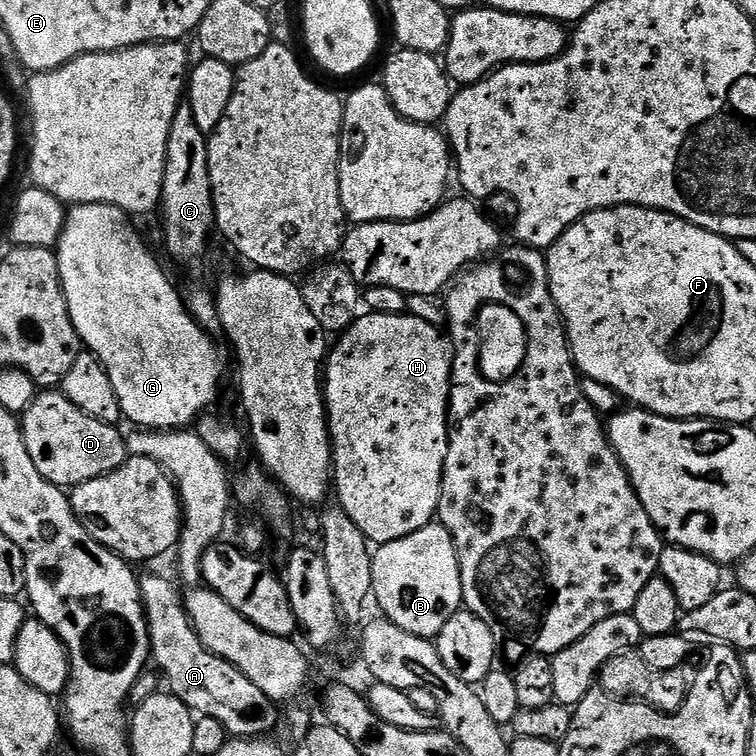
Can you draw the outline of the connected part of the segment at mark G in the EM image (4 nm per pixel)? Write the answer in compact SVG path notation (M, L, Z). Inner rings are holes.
M73 204L67 209L64 229L54 249L56 261L60 267L60 281L64 287L64 297L68 303L72 324L76 327L77 334L80 335L81 345L100 361L110 378L110 386L114 386L114 394L118 396L120 403L121 417L125 421L129 420L132 426L140 430L184 430L197 417L211 409L208 407L215 402L216 395L220 392L220 352L216 349L215 342L208 337L211 335L201 328L199 322L189 312L182 292L180 296L179 290L172 285L171 278L164 273L163 266L156 261L155 254L144 245L143 238L136 233L135 226L128 220L131 220L129 213L122 211L118 206L109 204Z

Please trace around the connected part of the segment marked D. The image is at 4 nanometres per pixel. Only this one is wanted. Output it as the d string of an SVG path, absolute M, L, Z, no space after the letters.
M60 390L41 391L23 412L22 427L26 450L30 450L34 466L38 466L38 474L65 490L118 470L129 457L128 441L117 425L82 414Z

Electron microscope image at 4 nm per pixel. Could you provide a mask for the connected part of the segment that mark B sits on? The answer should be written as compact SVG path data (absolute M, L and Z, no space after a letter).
M433 522L406 538L379 545L372 552L372 596L384 611L383 619L402 626L406 634L435 638L464 603L460 563L448 531Z

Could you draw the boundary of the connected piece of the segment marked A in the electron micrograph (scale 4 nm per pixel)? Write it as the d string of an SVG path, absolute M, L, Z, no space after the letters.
M164 576L139 577L140 593L144 603L144 613L148 619L148 633L150 634L150 646L152 647L151 663L158 669L159 675L166 681L167 691L171 692L186 705L197 717L205 716L214 718L214 722L222 722L232 738L256 738L261 734L268 734L276 724L277 701L266 698L242 670L230 666L222 658L218 658L206 646L202 646L202 638L194 630L192 620L188 617L188 611L184 605L184 596Z

